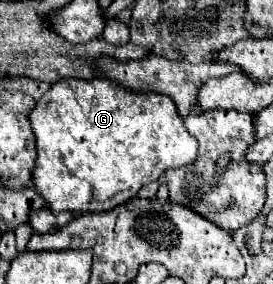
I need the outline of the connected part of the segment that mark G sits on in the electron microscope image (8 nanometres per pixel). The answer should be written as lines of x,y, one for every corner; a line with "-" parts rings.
102,76
94,80
66,78
52,84
30,112
30,122
38,140
38,160
32,172
32,182
52,212
74,210
82,214
112,210
134,198
142,186
158,180
168,168
192,164
198,150
196,138
186,130
170,96
156,92
128,92

